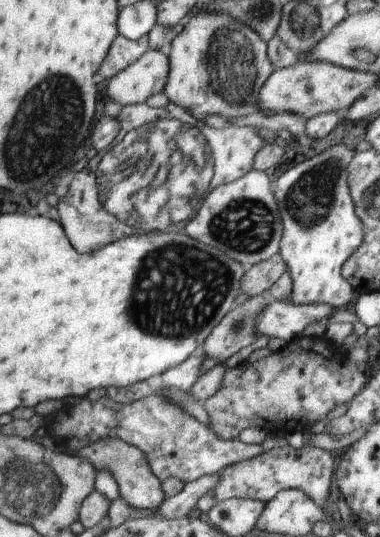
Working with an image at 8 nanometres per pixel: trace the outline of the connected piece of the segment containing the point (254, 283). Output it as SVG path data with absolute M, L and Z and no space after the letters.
M271 258L247 267L240 281L241 293L246 293L248 297L260 295L266 289L270 289L286 270L284 261L274 261Z

